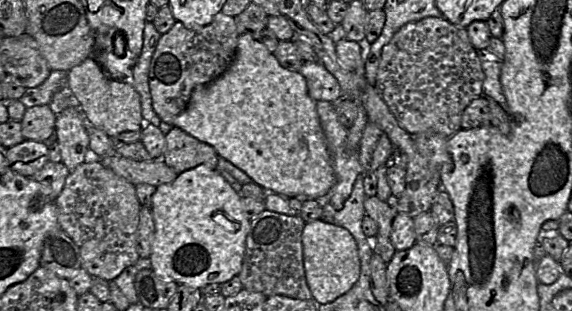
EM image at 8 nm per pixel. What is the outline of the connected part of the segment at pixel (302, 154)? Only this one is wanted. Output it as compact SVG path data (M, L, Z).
M250 34L239 35L235 57L221 76L210 83L197 86L192 91L186 108L176 117L173 126L180 128L198 140L211 145L220 157L223 157L244 171L264 190L271 190L284 198L294 197L301 199L302 202L307 199L317 199L318 197L325 195L335 182L332 158L325 134L320 124L316 101L314 101L308 93L306 79L300 72L290 71L282 67L275 55L271 53L260 40L255 39Z

